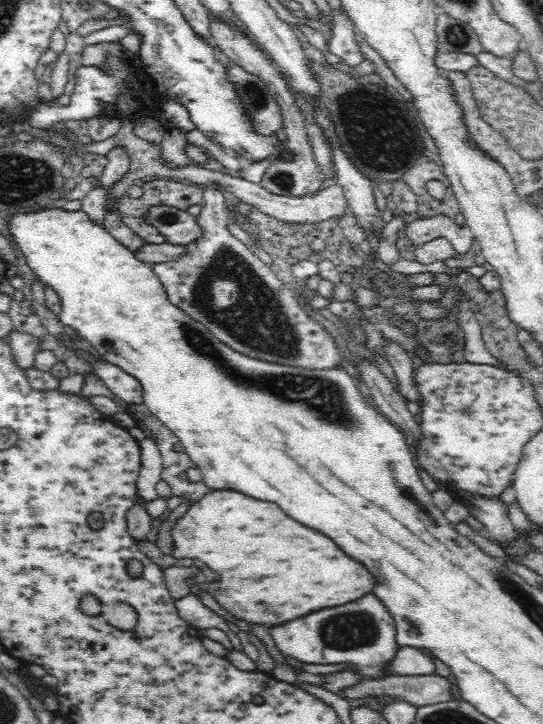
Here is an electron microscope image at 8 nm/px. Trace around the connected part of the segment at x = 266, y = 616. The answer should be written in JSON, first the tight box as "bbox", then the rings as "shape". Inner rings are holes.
{"bbox":[171,488,376,625],"shape":[[[211,488],[200,498],[191,500],[186,512],[172,524],[171,536],[175,556],[183,558],[179,554],[184,554],[188,558],[200,560],[205,570],[201,586],[204,590],[208,588],[206,592],[212,592],[215,600],[226,606],[226,610],[230,608],[228,611],[232,616],[238,617],[240,614],[240,618],[236,620],[242,625],[246,620],[242,616],[248,616],[248,620],[254,618],[250,622],[267,625],[301,615],[310,609],[351,601],[370,593],[376,584],[376,578],[368,570],[368,566],[358,558],[346,554],[330,536],[326,536],[318,528],[290,518],[272,500],[248,495],[240,489]],[[208,570],[212,570],[210,576],[206,574]]]}

